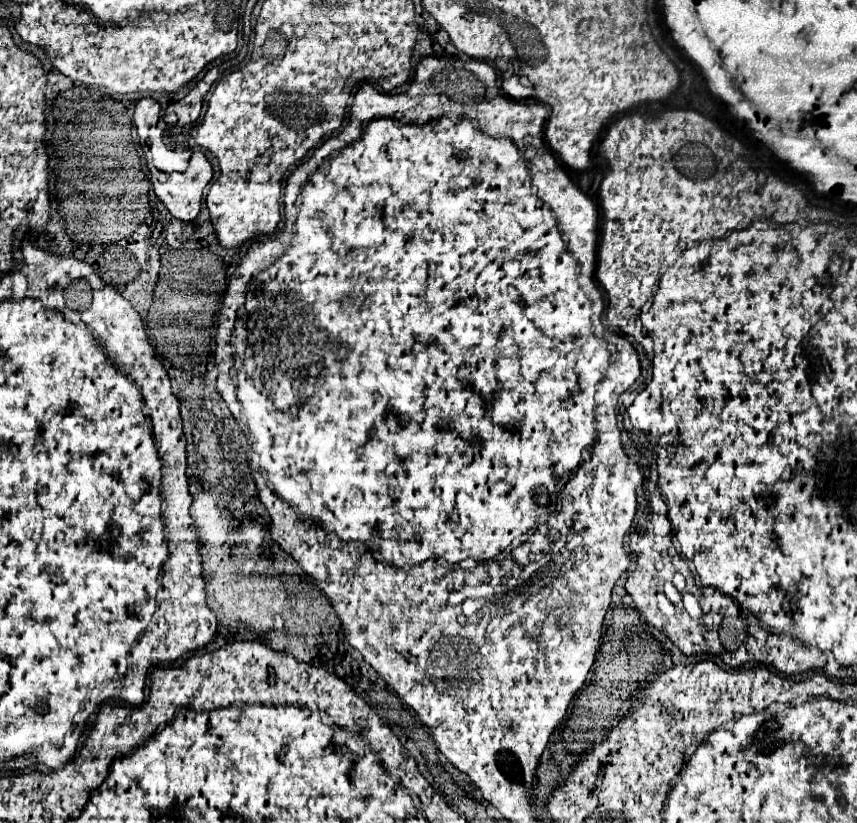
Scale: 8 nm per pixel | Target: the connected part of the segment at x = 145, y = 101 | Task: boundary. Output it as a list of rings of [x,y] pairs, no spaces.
[[[141,98],[135,104],[135,116],[133,116],[133,122],[137,126],[141,144],[145,144],[147,132],[153,126],[153,120],[161,120],[161,106],[159,106],[159,102],[153,100],[153,98]]]

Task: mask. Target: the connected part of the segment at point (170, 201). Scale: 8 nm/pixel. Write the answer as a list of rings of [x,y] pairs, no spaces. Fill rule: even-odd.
[[[193,152],[187,170],[183,172],[163,172],[157,168],[151,170],[151,182],[157,198],[165,204],[173,218],[191,222],[201,210],[201,196],[205,186],[213,178],[211,162],[203,152]]]

